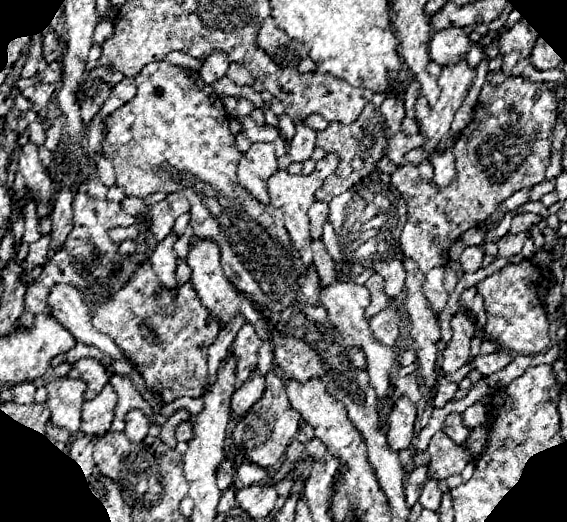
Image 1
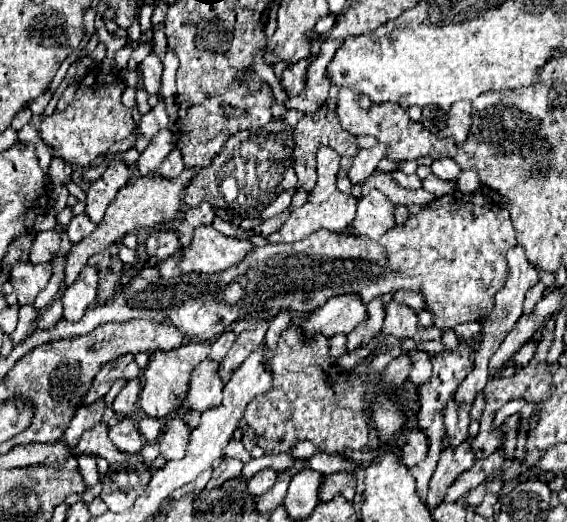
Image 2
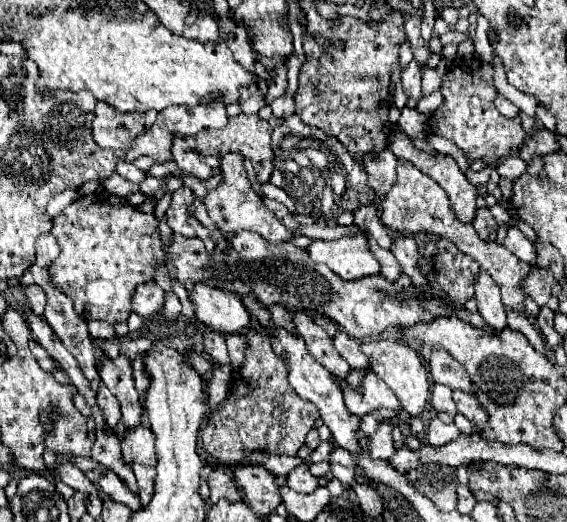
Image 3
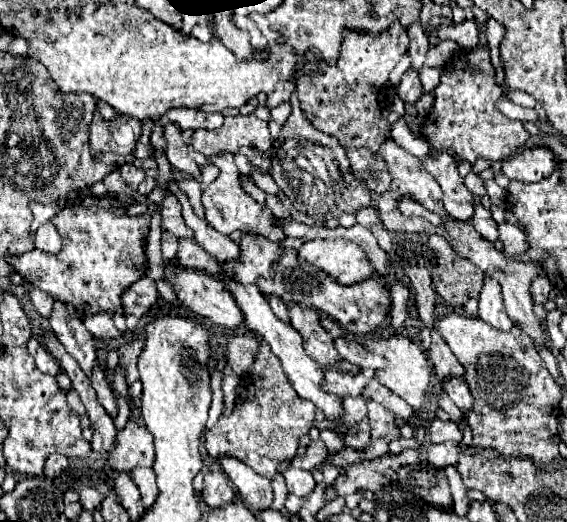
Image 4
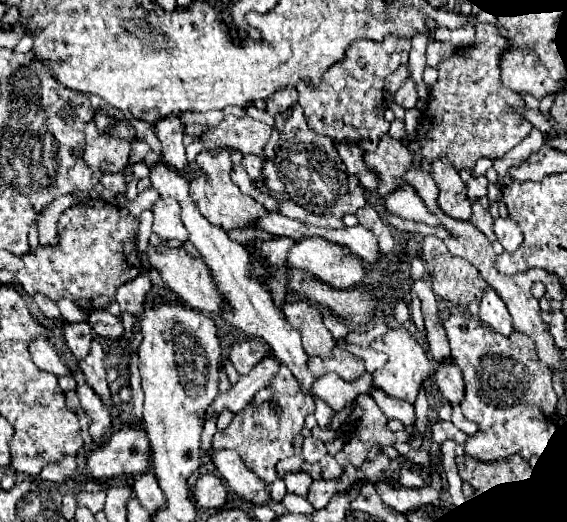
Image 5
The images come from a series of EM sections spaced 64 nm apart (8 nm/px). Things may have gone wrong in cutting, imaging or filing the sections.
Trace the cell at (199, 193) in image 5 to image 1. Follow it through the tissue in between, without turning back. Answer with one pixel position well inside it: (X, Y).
(293, 195)

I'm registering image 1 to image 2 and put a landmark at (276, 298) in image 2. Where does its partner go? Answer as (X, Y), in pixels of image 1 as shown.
(261, 291)

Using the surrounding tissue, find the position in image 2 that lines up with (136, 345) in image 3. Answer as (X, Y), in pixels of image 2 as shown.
(430, 345)

